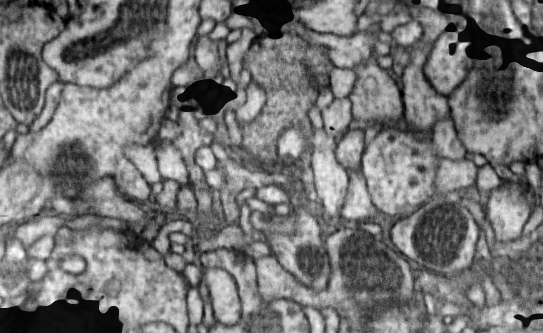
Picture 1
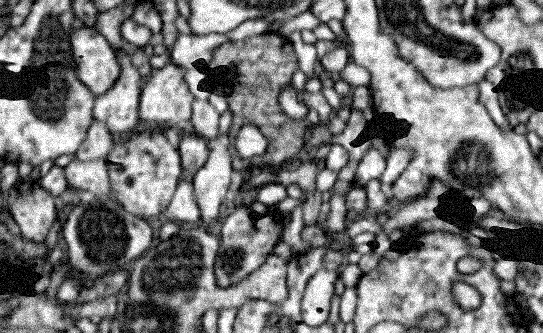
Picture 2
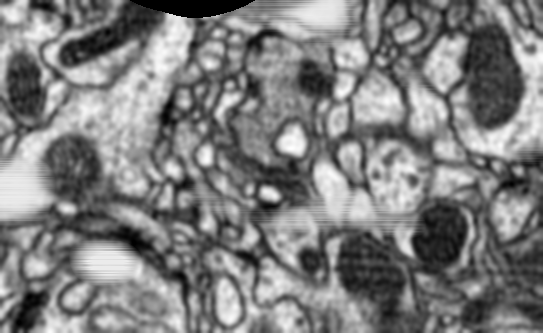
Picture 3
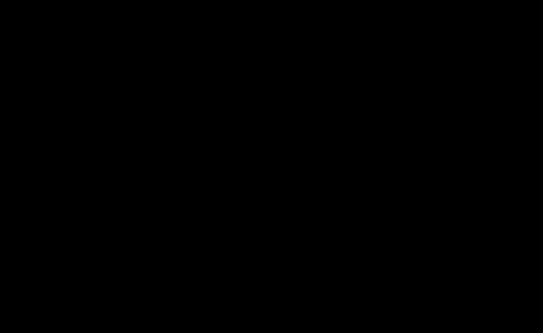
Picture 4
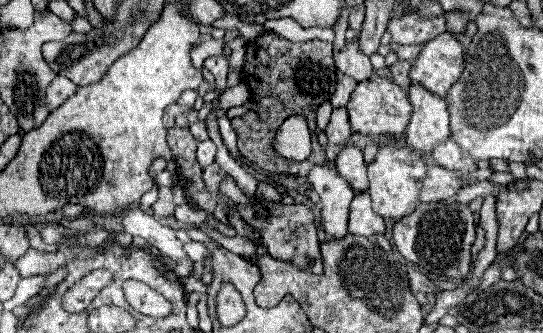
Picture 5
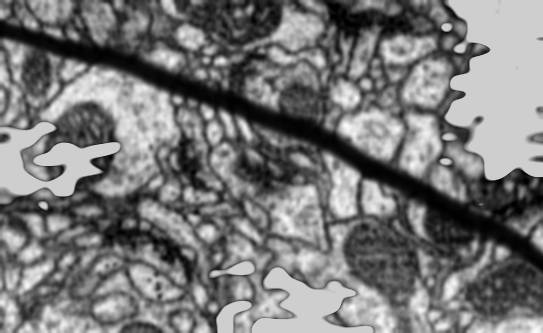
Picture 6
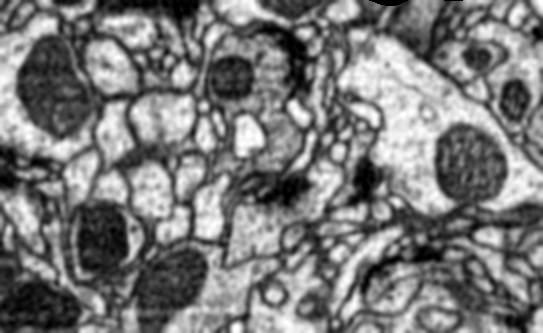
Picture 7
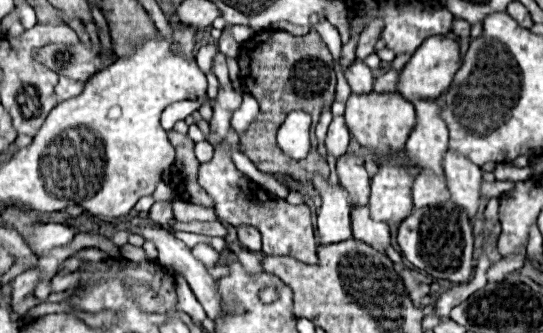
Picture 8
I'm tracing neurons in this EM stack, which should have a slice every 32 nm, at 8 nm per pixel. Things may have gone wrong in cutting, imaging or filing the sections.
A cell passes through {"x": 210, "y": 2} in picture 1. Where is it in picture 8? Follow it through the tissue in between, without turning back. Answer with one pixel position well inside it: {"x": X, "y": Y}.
{"x": 196, "y": 13}

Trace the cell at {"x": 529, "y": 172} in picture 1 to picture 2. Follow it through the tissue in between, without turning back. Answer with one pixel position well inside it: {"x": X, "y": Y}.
{"x": 9, "y": 175}

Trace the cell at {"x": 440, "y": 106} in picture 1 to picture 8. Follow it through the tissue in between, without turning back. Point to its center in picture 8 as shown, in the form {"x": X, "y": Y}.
{"x": 429, "y": 142}

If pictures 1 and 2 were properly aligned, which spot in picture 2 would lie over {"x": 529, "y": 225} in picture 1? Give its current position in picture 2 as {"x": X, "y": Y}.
{"x": 13, "y": 225}

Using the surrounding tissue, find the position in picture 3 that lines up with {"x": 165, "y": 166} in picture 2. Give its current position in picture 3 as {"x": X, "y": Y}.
{"x": 377, "y": 166}

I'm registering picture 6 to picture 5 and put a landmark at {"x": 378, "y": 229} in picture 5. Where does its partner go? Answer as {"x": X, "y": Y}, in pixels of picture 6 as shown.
{"x": 388, "y": 206}

